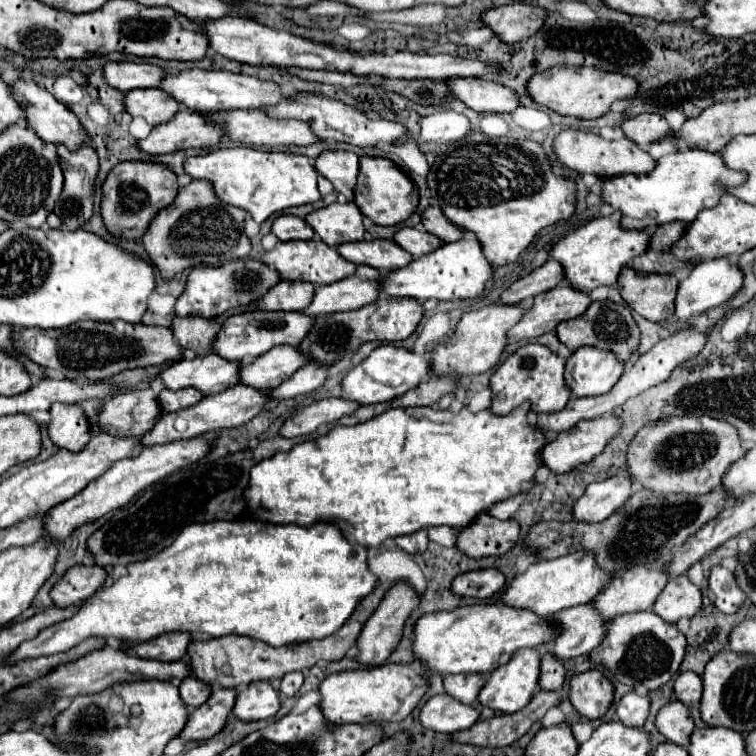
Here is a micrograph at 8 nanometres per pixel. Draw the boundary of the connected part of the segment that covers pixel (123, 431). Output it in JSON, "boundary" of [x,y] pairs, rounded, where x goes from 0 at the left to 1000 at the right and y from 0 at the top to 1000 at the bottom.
{"boundary":[[[200,512],[144,525],[131,546],[131,567],[149,578],[187,578],[205,562],[213,541]]]}

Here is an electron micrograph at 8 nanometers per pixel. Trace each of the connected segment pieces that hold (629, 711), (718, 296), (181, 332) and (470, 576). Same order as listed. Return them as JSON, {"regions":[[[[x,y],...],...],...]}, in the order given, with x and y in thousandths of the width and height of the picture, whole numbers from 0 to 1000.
{"regions":[[[[829,917],[819,935],[816,935],[816,951],[824,954],[827,959],[845,959],[851,962],[856,946],[858,946],[861,925],[856,919],[843,919],[843,917]]],[[[964,343],[930,345],[925,351],[919,351],[917,358],[911,361],[911,366],[898,374],[896,393],[893,393],[893,414],[890,417],[898,425],[909,425],[911,419],[917,419],[922,414],[930,414],[935,409],[943,409],[943,406],[951,406],[951,403],[962,401],[978,385],[980,366],[983,366],[983,361],[978,361],[975,348],[967,348]]],[[[229,419],[226,435],[234,448],[234,454],[245,462],[269,467],[279,462],[279,451],[284,448],[284,440],[290,438],[290,430],[298,422],[271,422],[271,419]]],[[[631,753],[604,761],[599,766],[599,784],[612,790],[647,792],[668,774],[668,761],[660,753]]]]}

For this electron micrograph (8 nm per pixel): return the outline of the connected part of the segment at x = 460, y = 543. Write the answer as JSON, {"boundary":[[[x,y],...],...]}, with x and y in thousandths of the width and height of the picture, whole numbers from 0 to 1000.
{"boundary":[[[639,679],[623,700],[610,700],[604,710],[604,724],[620,737],[649,737],[668,734],[687,716],[687,692],[681,687],[660,689],[657,684]]]}

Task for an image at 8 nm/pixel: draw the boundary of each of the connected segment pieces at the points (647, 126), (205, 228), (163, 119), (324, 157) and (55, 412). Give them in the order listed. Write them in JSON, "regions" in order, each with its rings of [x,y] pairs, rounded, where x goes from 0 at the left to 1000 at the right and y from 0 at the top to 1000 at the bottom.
{"regions":[[[[845,152],[845,155],[837,155],[837,157],[827,157],[821,163],[821,171],[824,176],[829,179],[829,184],[840,187],[845,194],[856,194],[858,189],[866,189],[866,187],[874,187],[877,181],[888,179],[888,168],[882,165],[882,160],[874,155],[874,152]]],[[[253,239],[237,250],[234,263],[213,276],[200,292],[194,308],[189,311],[189,327],[216,369],[229,369],[247,353],[263,351],[295,351],[300,345],[321,343],[332,332],[332,319],[321,306],[324,282],[321,276],[308,276],[306,271],[290,269],[279,245],[271,239]]],[[[173,118],[165,123],[165,147],[173,155],[189,155],[197,165],[221,163],[231,147],[237,147],[237,136],[229,128],[221,128],[216,118]]],[[[427,200],[417,210],[417,224],[440,242],[443,253],[467,266],[467,250],[472,239],[475,208],[464,200]]],[[[67,536],[65,546],[67,557],[62,560],[62,570],[70,589],[94,599],[104,599],[120,581],[110,541],[102,536]]]]}

